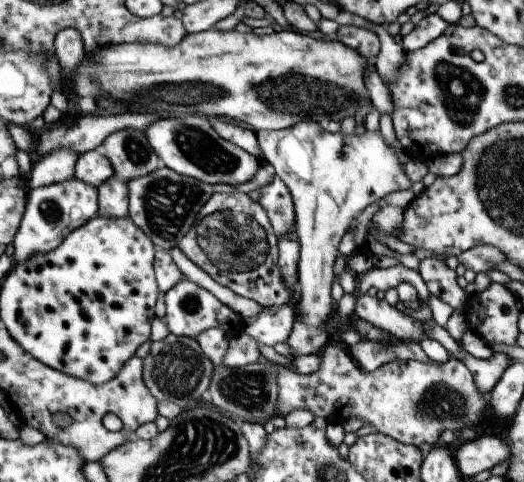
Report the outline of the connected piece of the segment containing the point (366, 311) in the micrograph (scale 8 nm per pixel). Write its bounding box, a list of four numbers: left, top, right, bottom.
[354,289,429,343]

